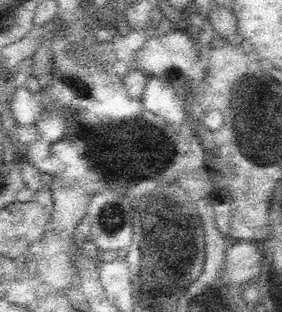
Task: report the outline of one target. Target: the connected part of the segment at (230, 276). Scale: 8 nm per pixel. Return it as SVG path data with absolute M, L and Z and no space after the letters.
M249 241L230 242L225 254L222 269L222 284L241 289L246 283L254 281L260 273L263 252L259 243Z

